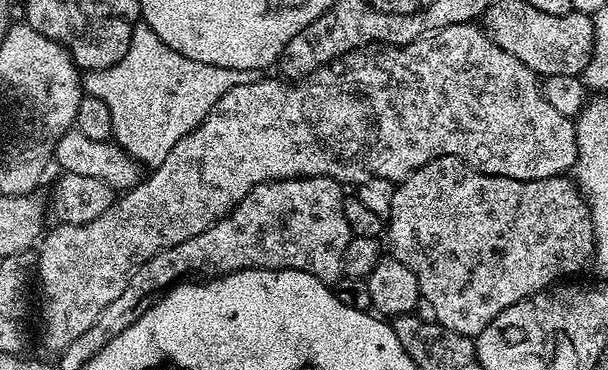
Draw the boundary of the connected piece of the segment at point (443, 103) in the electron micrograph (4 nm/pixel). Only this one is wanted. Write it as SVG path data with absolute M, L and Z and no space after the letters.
M469 22L467 24L448 24L445 28L437 28L435 32L429 32L419 36L417 40L412 40L409 44L399 46L369 46L358 48L354 52L348 52L345 56L339 56L331 64L326 64L322 68L317 68L310 75L297 79L295 82L289 82L287 79L264 80L257 78L249 84L239 84L234 86L234 90L226 90L218 102L206 114L206 118L190 134L186 134L166 154L166 158L161 164L155 165L151 169L152 177L145 179L134 188L129 188L117 199L115 204L110 206L110 210L105 210L94 218L94 222L85 224L62 224L57 223L56 228L49 227L45 231L38 244L38 255L36 258L35 275L40 276L40 336L44 339L44 344L53 354L59 354L64 351L74 338L86 334L94 322L98 322L98 314L126 290L126 282L139 268L154 254L166 250L170 246L178 246L178 242L186 242L186 238L194 238L194 234L202 234L211 224L217 224L223 216L227 216L254 186L265 184L271 180L289 180L299 176L329 176L334 178L341 186L359 186L370 178L386 178L393 182L405 180L411 172L426 166L434 158L443 156L453 156L462 162L466 162L472 168L477 168L480 172L494 174L495 176L505 176L506 178L518 178L519 180L541 180L551 176L563 176L571 173L576 164L576 155L578 154L578 142L576 141L576 125L573 117L558 114L550 102L546 102L544 89L536 73L518 62L514 54L502 50L489 38L487 32L479 23Z

